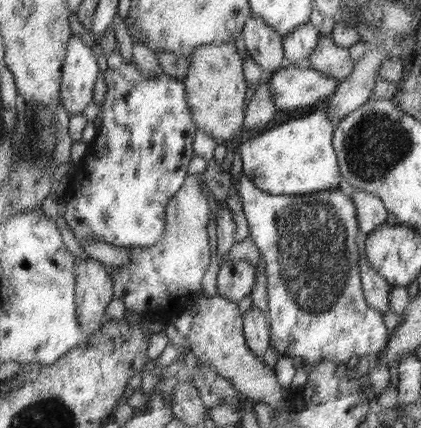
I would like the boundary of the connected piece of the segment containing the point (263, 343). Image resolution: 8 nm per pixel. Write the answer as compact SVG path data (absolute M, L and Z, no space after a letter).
M252 306L246 311L243 317L243 330L247 336L248 348L256 353L260 358L270 349L271 341L271 323L268 313L264 313L256 306Z

